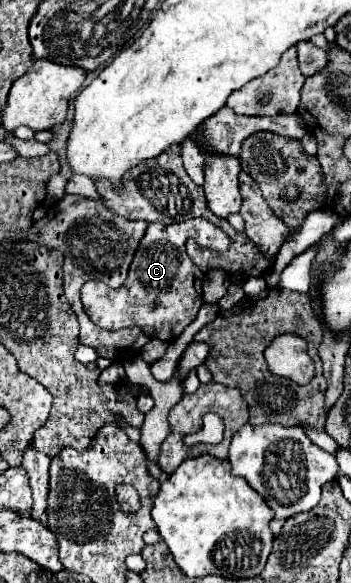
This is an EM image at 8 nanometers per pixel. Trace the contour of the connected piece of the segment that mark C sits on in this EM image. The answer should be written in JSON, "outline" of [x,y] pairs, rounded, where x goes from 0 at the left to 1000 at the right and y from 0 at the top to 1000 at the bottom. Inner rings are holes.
{"outline":[[[456,384],[422,388],[422,398],[382,436],[353,491],[325,497],[285,480],[256,480],[234,491],[228,508],[239,532],[279,563],[342,566],[359,559],[399,559],[433,580],[484,587],[501,583],[558,545],[570,525],[581,521],[570,511],[581,467],[536,443],[530,412],[519,415],[484,391],[490,388]],[[490,412],[507,419],[507,425],[490,419]]]}

